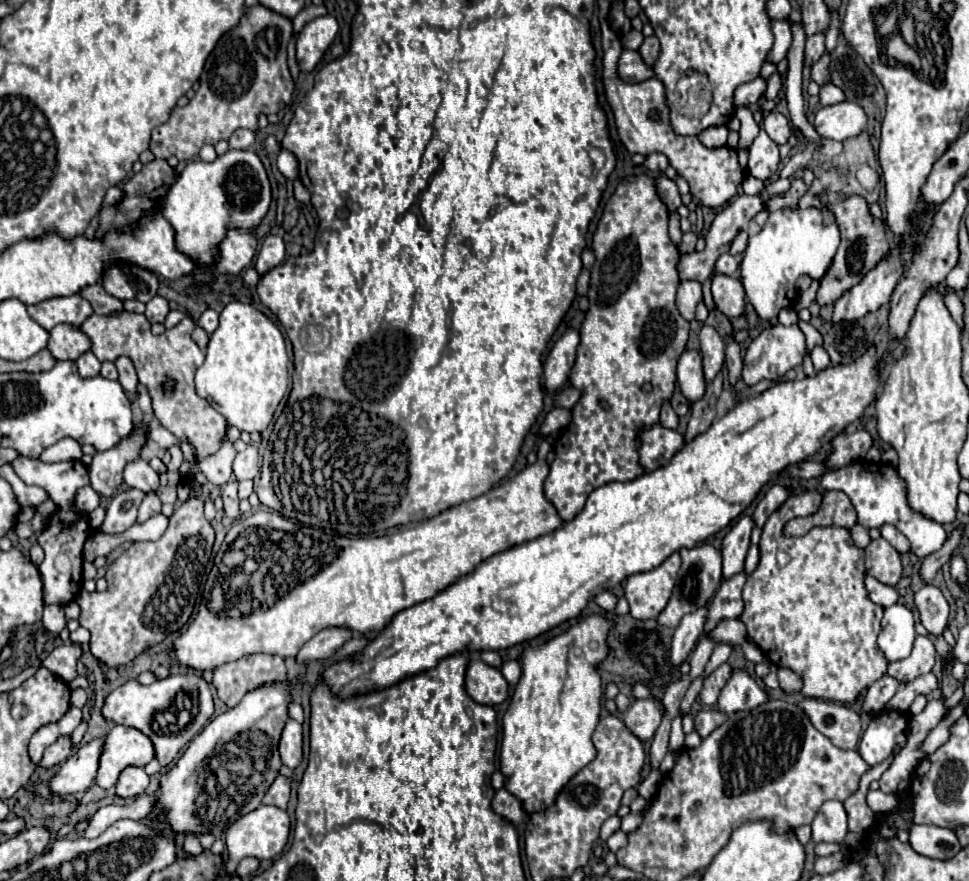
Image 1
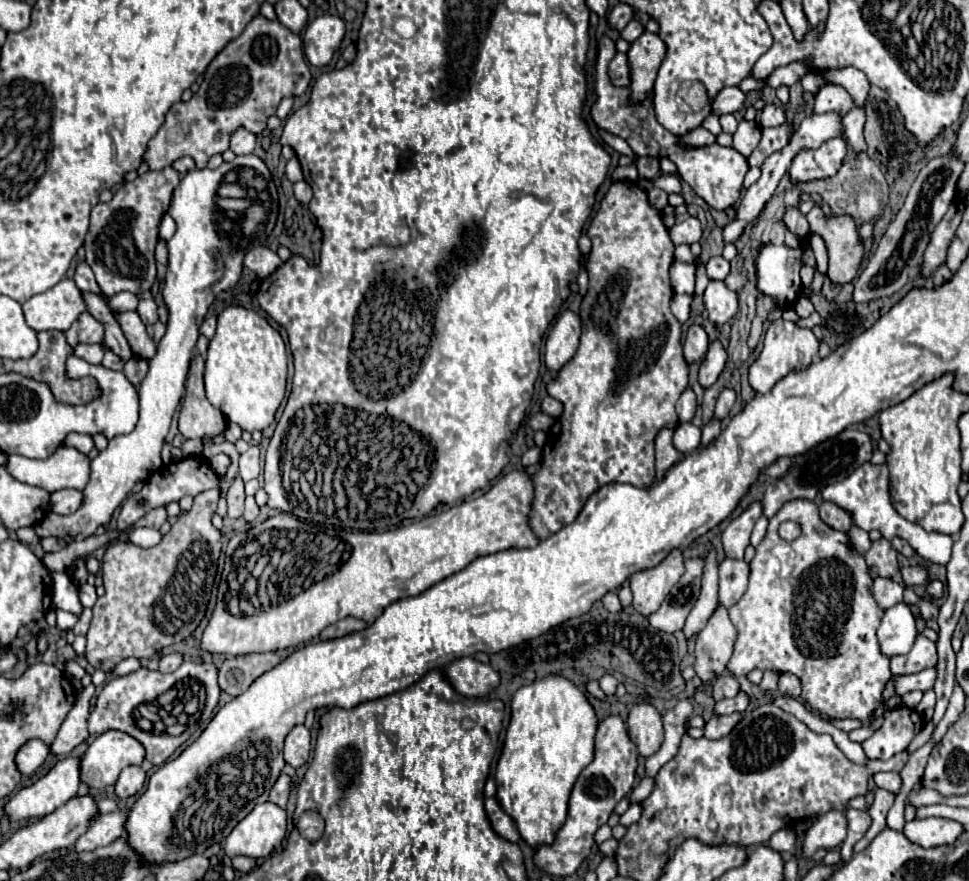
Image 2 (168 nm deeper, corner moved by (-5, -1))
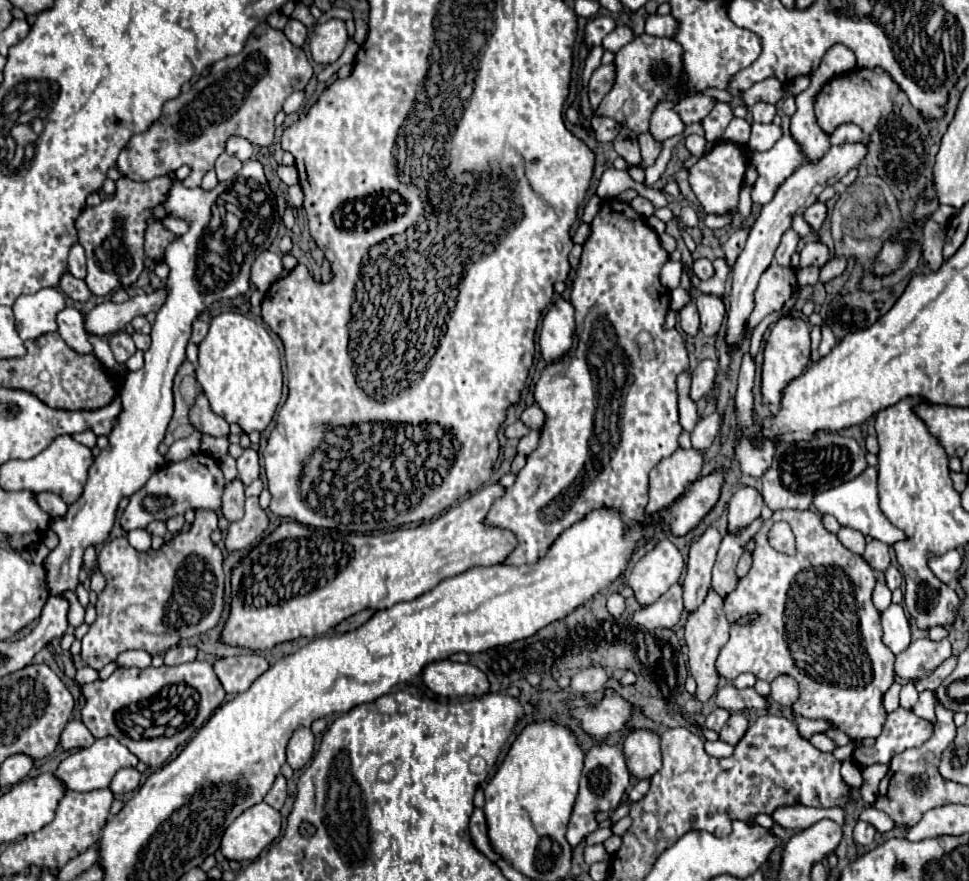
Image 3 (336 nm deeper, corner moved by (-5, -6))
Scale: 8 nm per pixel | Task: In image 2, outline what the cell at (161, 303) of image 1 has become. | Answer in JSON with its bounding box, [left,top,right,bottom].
[137,299,159,325]

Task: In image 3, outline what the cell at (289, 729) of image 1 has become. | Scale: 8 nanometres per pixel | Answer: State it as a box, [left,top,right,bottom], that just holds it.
[287,728,315,770]

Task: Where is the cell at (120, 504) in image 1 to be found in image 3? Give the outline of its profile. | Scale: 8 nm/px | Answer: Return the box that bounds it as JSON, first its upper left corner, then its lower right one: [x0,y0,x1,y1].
[121,454,225,532]

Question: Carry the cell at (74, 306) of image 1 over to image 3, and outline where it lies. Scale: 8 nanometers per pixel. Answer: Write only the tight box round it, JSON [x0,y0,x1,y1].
[13,288,65,340]

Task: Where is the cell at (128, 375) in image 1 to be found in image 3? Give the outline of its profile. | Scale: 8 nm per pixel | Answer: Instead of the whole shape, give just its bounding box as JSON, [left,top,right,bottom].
[59,272,91,302]

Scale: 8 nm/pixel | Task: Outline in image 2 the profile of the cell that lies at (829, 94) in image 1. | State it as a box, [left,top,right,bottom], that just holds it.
[815,83,855,115]

